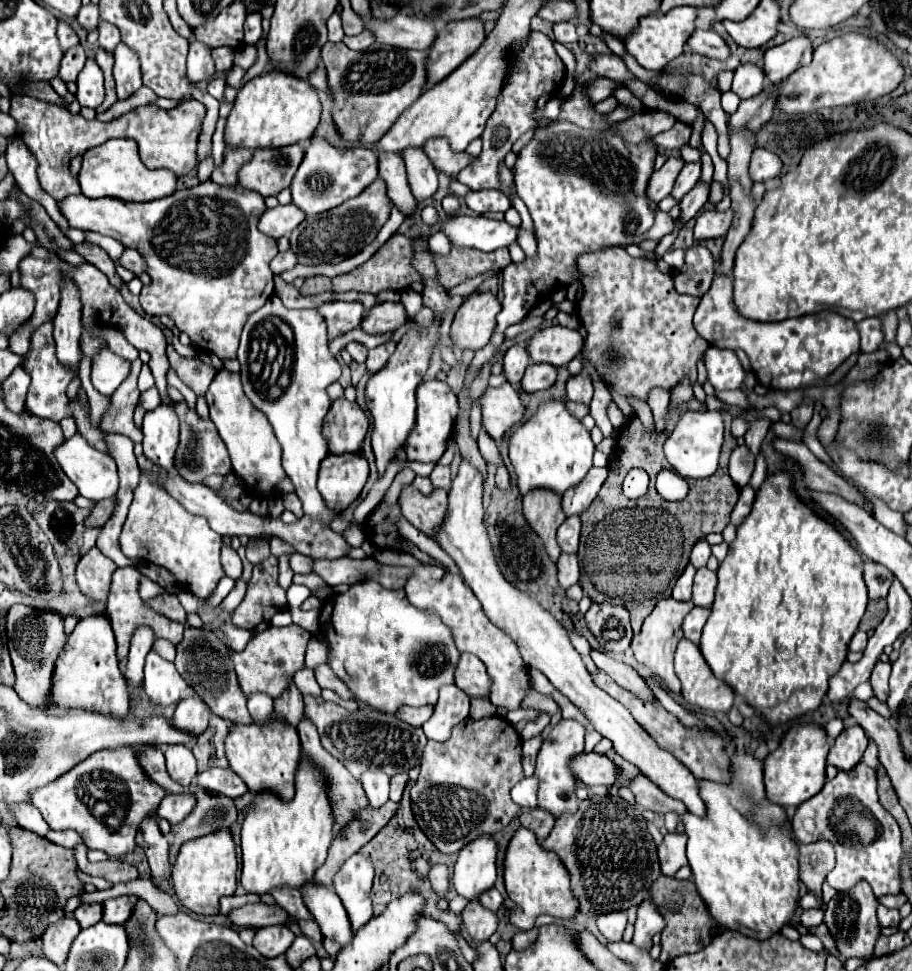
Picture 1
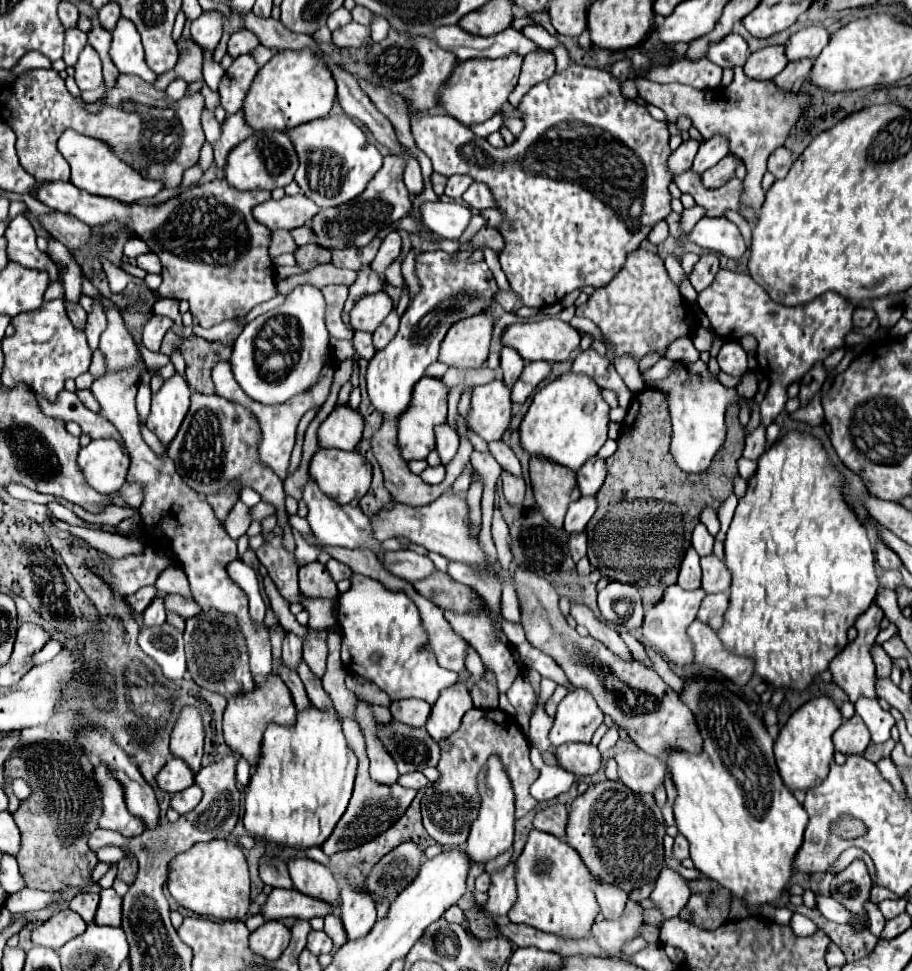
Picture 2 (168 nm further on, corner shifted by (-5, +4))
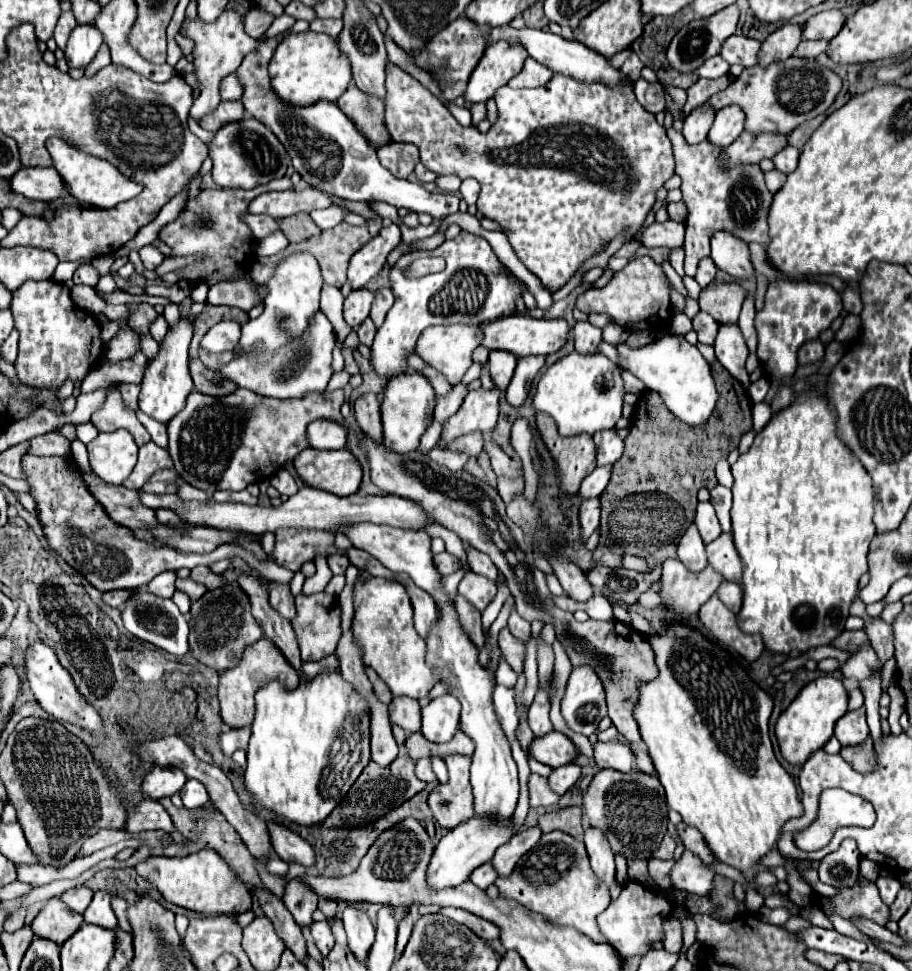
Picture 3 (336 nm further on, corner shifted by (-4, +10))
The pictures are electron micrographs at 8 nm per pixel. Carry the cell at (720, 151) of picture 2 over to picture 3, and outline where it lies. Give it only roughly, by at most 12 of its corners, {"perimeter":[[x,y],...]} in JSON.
{"perimeter":[[737,105],[719,109],[707,135],[715,147],[729,147],[745,129]]}

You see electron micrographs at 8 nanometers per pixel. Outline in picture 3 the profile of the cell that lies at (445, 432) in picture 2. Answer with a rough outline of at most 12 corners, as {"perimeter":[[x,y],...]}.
{"perimeter":[[455,385],[447,397],[437,397],[435,421],[445,421],[457,413],[467,387]]}

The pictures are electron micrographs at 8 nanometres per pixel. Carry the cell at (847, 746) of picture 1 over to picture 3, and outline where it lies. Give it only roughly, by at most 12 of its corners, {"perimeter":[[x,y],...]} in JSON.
{"perimeter":[[865,707],[847,711],[835,725],[843,747],[869,735]]}

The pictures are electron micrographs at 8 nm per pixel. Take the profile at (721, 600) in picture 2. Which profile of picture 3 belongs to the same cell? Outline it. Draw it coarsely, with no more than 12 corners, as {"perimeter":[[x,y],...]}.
{"perimeter":[[737,583],[719,585],[715,595],[729,611],[741,609],[741,587]]}

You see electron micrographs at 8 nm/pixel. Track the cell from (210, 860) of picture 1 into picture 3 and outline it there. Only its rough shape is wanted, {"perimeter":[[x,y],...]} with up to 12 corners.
{"perimeter":[[215,849],[149,857],[135,871],[165,901],[205,915],[251,909]]}

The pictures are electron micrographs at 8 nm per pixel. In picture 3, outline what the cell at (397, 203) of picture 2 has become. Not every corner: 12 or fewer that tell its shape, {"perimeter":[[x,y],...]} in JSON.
{"perimeter":[[387,143],[377,149],[381,165],[395,177],[407,177],[419,161],[409,143]]}

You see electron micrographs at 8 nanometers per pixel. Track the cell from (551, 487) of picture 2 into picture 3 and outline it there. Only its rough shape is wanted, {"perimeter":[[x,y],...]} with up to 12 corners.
{"perimeter":[[537,415],[537,431],[557,465],[559,489],[575,495],[597,467],[591,437],[561,437]]}

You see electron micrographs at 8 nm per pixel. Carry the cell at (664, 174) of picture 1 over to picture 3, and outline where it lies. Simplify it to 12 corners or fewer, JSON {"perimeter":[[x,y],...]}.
{"perimeter":[[709,105],[697,107],[683,119],[689,145],[705,141],[715,111]]}

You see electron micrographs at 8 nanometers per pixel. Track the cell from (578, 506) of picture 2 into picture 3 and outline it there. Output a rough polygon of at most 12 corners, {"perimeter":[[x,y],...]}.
{"perimeter":[[611,465],[583,479],[577,497],[595,499],[605,491]]}

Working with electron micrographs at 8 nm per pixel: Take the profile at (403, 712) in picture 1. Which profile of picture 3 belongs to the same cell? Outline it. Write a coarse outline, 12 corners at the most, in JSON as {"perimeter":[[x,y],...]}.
{"perimeter":[[395,697],[391,723],[407,733],[421,729],[421,705],[411,697]]}

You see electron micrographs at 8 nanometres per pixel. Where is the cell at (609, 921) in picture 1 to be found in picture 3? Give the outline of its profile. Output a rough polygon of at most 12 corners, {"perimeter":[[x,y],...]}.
{"perimeter":[[597,829],[585,845],[593,873],[603,885],[615,883],[615,859]]}

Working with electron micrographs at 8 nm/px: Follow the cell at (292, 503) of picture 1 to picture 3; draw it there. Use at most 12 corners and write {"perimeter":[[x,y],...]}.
{"perimeter":[[303,485],[279,507],[183,503],[141,493],[195,525],[253,535],[373,521],[423,531],[435,519],[399,495],[337,497]]}

